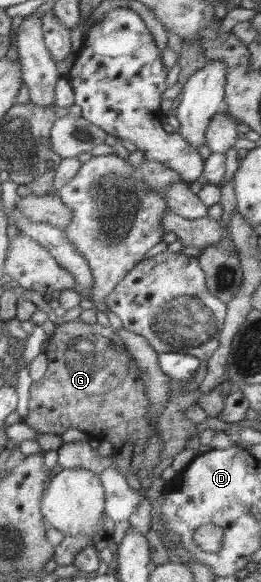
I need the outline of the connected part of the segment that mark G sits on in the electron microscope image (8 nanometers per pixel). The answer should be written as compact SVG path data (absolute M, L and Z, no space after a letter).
M81 320L69 321L57 327L50 338L49 345L46 348L48 358L48 367L42 379L33 381L30 386L30 398L28 400L28 415L24 422L27 426L39 433L56 434L61 436L69 428L78 428L82 430L89 438L102 442L106 440L115 446L137 446L141 452L151 437L161 439L161 451L157 455L157 462L165 459L172 459L179 452L187 448L187 440L196 432L197 423L191 422L184 417L185 409L197 402L197 392L182 393L182 388L187 386L195 377L195 373L188 380L172 380L170 383L176 383L177 387L172 389L170 384L170 393L168 394L168 403L156 416L146 416L147 409L150 407L144 384L139 380L140 371L136 362L128 353L121 337L113 328L105 327L100 323L86 323Z

